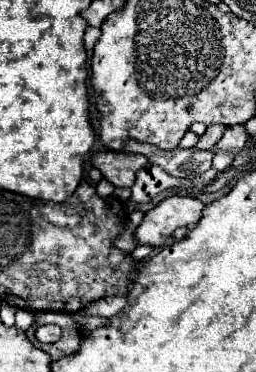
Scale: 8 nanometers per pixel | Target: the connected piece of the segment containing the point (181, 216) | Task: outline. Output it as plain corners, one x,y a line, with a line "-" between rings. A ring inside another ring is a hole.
168,197
148,211
134,231
138,245
162,247
182,225
196,225
202,217
204,203
192,197

